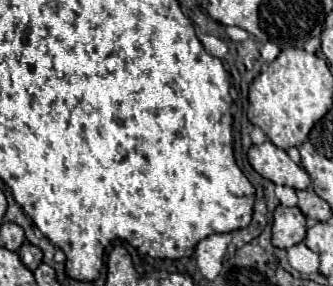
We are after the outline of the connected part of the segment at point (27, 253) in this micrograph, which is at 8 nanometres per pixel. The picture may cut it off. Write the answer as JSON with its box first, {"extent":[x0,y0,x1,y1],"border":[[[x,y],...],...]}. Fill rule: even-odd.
{"extent":[18,242,42,270],"border":[[[24,242],[18,250],[18,256],[22,260],[22,264],[28,268],[28,270],[36,270],[38,264],[42,262],[42,250],[30,242]]]}

